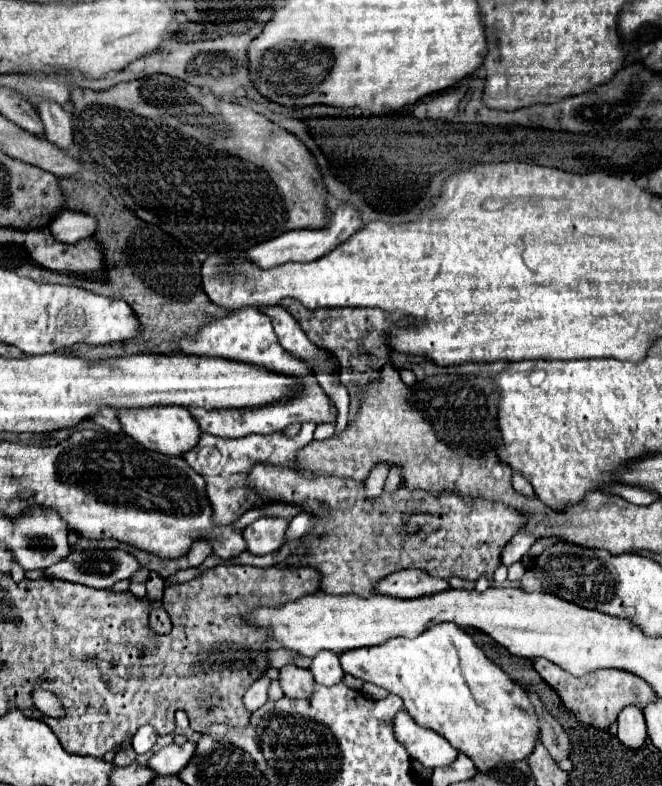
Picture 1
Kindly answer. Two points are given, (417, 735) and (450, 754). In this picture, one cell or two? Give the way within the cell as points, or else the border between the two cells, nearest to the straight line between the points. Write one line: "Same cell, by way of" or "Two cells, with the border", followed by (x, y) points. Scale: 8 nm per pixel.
Same cell, by way of (434, 748)

